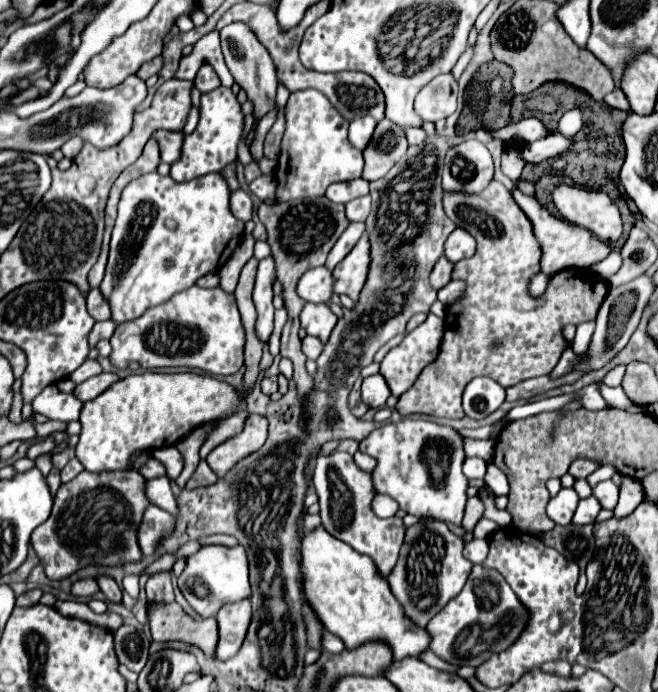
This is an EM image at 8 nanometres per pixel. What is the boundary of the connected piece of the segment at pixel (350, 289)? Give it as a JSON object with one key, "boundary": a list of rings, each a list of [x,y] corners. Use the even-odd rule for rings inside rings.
{"boundary":[[[362,234],[358,244],[352,248],[352,252],[334,268],[334,292],[336,294],[348,294],[352,300],[358,298],[370,264],[370,244],[368,236]]]}

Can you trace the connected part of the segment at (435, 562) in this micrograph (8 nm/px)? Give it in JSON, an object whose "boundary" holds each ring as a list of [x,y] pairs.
{"boundary":[[[420,520],[406,528],[406,538],[400,550],[400,558],[388,574],[388,584],[404,606],[406,616],[420,628],[424,628],[432,616],[436,616],[450,598],[454,598],[470,574],[472,562],[464,558],[464,538],[456,536],[440,520]]]}

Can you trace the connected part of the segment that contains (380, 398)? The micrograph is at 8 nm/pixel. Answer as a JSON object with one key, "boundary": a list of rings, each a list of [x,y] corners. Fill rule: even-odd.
{"boundary":[[[380,372],[364,378],[364,382],[362,382],[362,402],[366,402],[370,408],[382,408],[386,404],[388,396],[390,396],[390,388],[388,388],[388,384],[386,384],[386,380]]]}

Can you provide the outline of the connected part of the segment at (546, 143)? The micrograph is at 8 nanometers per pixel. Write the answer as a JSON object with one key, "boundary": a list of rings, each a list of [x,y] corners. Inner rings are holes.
{"boundary":[[[552,134],[548,138],[536,140],[532,144],[524,146],[524,160],[528,164],[536,164],[536,162],[552,162],[554,158],[560,158],[562,154],[566,154],[570,150],[570,146],[574,144],[572,136],[562,136],[562,134]]]}

